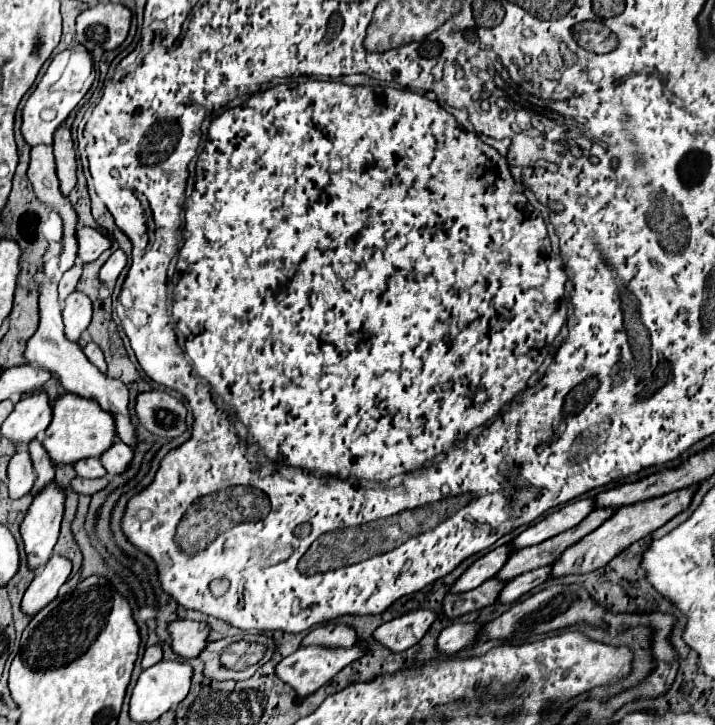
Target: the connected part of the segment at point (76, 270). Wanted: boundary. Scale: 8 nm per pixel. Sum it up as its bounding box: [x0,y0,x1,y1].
[59,261,83,301]

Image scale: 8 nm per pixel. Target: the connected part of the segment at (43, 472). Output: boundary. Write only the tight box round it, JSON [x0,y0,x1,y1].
[29,439,55,495]

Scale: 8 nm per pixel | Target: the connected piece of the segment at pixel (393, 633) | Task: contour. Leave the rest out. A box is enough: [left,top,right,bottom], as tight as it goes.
[373,609,437,653]

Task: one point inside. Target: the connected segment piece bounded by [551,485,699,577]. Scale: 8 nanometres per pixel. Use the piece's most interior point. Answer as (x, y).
(631, 523)

